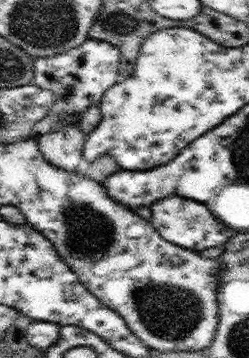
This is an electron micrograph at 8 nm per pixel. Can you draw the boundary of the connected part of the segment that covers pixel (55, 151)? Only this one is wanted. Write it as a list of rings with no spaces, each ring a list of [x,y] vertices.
[[[70,124],[60,131],[39,136],[38,149],[58,169],[74,173],[83,160],[86,139],[78,124]]]

